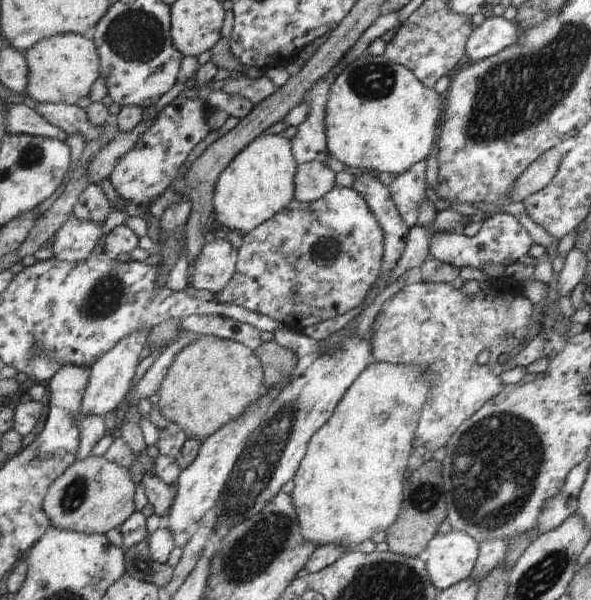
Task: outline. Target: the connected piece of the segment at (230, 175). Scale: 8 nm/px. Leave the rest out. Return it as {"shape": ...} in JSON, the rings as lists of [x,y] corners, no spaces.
{"shape":[[[279,133],[263,134],[253,139],[218,178],[213,199],[218,222],[246,235],[272,219],[295,199],[298,165],[292,139],[284,138]]]}

